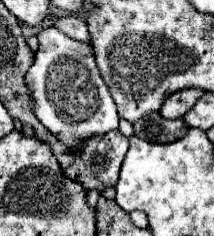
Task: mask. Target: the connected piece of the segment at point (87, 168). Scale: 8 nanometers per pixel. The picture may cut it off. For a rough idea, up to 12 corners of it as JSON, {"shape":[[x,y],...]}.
{"shape":[[118,130],[80,152],[52,142],[64,174],[88,190],[116,186],[128,138]]}

